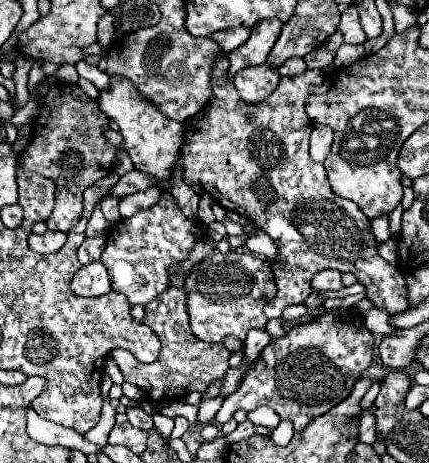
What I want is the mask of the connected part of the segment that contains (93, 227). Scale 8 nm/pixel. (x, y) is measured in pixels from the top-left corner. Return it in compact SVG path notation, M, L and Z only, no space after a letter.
M100 202L94 206L94 212L86 226L86 236L106 236L110 230L110 222L104 222L104 214L100 210Z

